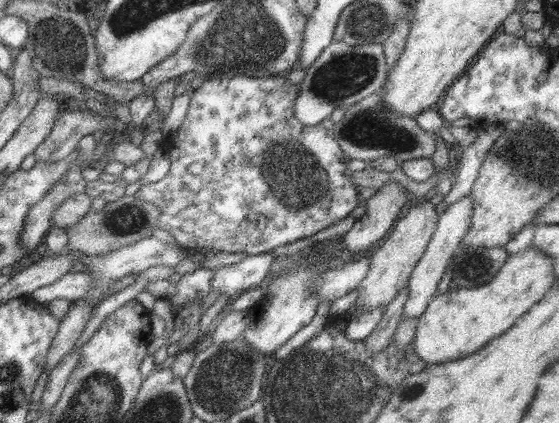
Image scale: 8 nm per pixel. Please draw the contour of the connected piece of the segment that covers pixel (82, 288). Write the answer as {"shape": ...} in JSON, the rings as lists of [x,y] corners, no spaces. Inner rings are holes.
{"shape":[[[80,268],[71,270],[58,281],[34,290],[29,296],[40,304],[54,299],[79,300],[93,286],[91,277]]]}

